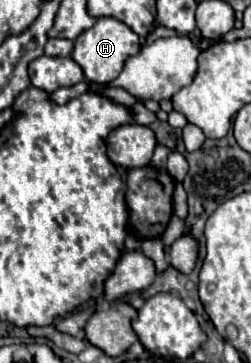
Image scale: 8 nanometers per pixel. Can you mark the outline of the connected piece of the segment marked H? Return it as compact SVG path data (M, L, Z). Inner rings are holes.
M97 18L93 28L85 30L85 32L81 32L81 36L77 36L75 48L73 48L73 60L83 68L85 78L89 82L105 84L105 82L115 80L121 74L125 60L129 56L135 56L139 50L141 50L139 36L129 26L125 26L117 18Z

